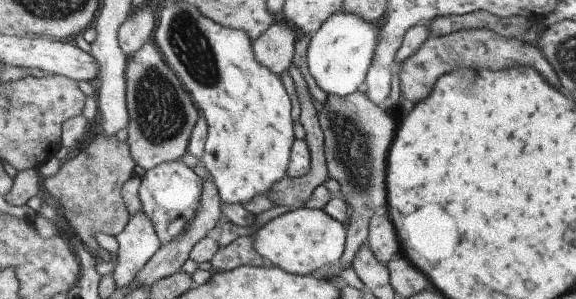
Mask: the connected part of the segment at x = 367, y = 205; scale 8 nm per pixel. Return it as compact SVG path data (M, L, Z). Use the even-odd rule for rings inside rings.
M364 88L342 97L330 94L318 112L325 133L325 150L328 164L328 177L340 185L339 194L352 208L351 222L347 230L347 249L339 261L339 268L326 277L339 276L345 267L352 267L355 255L363 243L368 241L372 218L388 201L387 169L396 133L394 117L368 95Z

